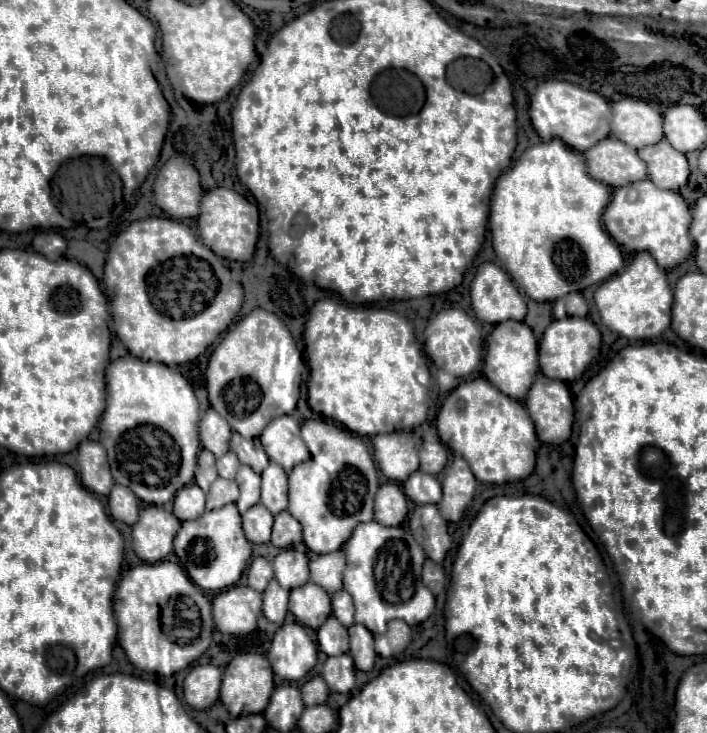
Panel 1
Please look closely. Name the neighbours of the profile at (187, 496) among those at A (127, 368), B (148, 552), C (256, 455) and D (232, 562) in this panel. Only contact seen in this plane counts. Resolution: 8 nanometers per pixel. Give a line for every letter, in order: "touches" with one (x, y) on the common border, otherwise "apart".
A: touches (179, 489)
B: touches (175, 515)
C: apart
D: touches (192, 519)

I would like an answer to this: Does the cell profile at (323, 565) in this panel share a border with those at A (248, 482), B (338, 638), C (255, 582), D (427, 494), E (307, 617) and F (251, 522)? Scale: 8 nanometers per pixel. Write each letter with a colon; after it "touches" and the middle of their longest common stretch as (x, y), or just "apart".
A: apart
B: apart
C: apart
D: apart
E: touches (320, 586)
F: apart

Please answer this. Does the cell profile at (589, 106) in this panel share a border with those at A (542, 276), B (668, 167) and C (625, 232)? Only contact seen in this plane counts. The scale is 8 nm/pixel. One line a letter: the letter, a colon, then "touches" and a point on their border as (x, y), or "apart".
A: touches (563, 142)
B: apart
C: apart

